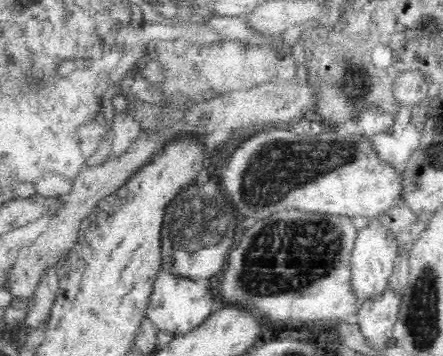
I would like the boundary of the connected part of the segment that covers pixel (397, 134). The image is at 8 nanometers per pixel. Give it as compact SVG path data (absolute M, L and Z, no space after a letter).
M412 122L402 130L396 129L388 134L372 134L370 141L374 143L376 151L384 161L396 168L403 168L416 149L418 139L418 125Z

